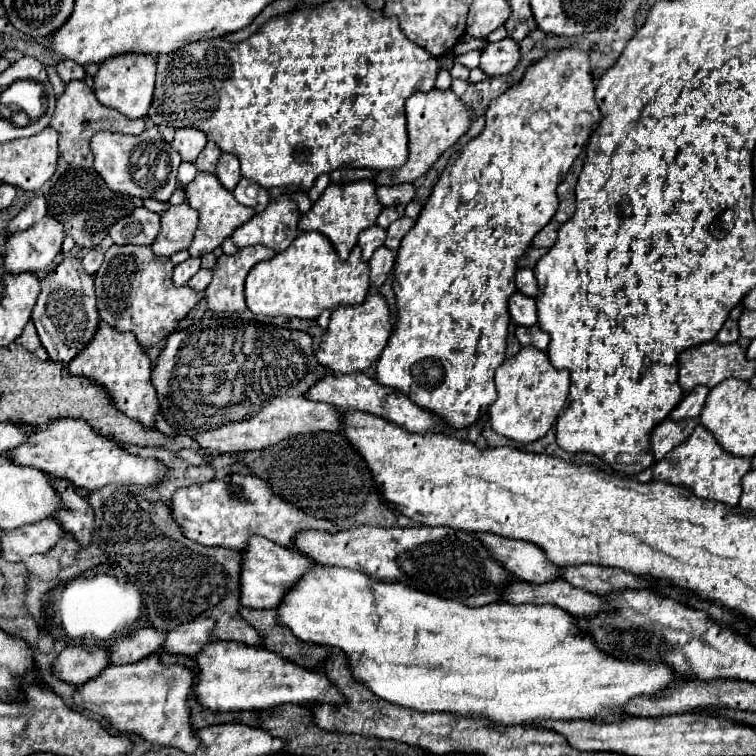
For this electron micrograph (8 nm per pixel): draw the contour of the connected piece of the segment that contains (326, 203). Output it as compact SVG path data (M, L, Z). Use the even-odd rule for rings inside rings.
M359 180L339 186L337 183L330 183L323 196L313 204L313 208L299 218L299 230L315 230L321 232L331 240L341 260L347 260L351 248L357 244L357 236L361 230L375 224L379 212L381 212L379 198L375 196L375 184L371 180Z

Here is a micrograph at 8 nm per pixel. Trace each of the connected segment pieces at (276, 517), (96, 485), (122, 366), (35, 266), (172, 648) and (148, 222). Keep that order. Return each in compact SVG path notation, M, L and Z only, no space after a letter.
M229 474L225 478L215 478L205 484L193 484L179 488L169 502L173 522L183 530L183 534L203 546L223 546L243 550L251 534L273 540L279 546L293 546L293 538L303 530L325 530L337 532L339 528L329 520L319 520L305 514L301 508L279 500L265 480L251 474Z
M51 420L43 428L29 430L23 446L9 452L9 458L19 466L37 468L49 476L69 480L73 486L83 490L99 490L107 484L133 484L133 486L149 486L157 484L167 468L159 460L143 460L139 456L131 456L127 450L119 448L115 440L99 436L89 424L83 420Z
M99 322L99 330L89 346L67 366L71 376L87 378L107 390L109 400L117 406L119 412L137 420L145 428L155 428L155 416L159 412L159 402L155 388L151 384L151 360L145 350L139 346L133 334L121 334L115 328Z
M45 216L31 228L11 234L5 248L5 268L9 272L45 270L61 252L65 232L63 224Z
M197 618L193 622L181 624L179 628L171 630L167 634L167 640L163 642L161 652L167 654L183 654L183 656L195 656L207 642L211 642L215 622L209 618Z
M135 208L129 216L113 224L109 236L115 244L139 244L151 246L161 228L159 214L147 208Z

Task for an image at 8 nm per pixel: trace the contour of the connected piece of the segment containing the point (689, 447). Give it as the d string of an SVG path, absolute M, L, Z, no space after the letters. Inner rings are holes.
M699 424L683 444L673 448L667 458L659 460L653 466L653 478L669 482L669 484L685 486L693 490L693 494L699 498L709 498L729 506L737 506L741 496L741 478L749 470L751 470L749 458L737 458L729 454L727 450L723 450L717 444L715 436L703 424Z

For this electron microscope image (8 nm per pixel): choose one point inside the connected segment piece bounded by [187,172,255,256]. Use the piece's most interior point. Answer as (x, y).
(219, 213)

